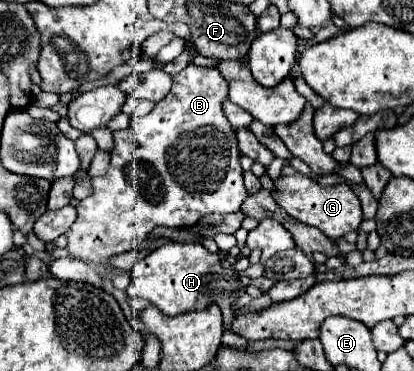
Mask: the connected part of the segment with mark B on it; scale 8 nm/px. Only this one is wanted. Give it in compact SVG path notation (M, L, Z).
M188 65L182 73L172 77L172 91L156 103L154 111L144 115L144 117L130 117L130 125L124 131L116 131L114 133L114 151L112 151L112 161L108 167L108 173L102 177L92 177L92 193L82 199L78 203L78 219L74 221L74 225L68 229L68 251L70 255L76 255L84 261L92 261L92 263L100 263L104 265L104 261L112 255L118 253L126 253L130 249L134 249L138 243L142 243L146 239L146 235L154 229L154 227L192 227L196 225L204 215L210 213L234 213L240 211L244 197L248 197L244 181L242 181L242 167L240 167L240 149L236 145L236 135L234 129L228 125L228 119L222 115L222 99L228 95L228 81L220 75L218 69L210 69L210 67L198 67L198 65Z

